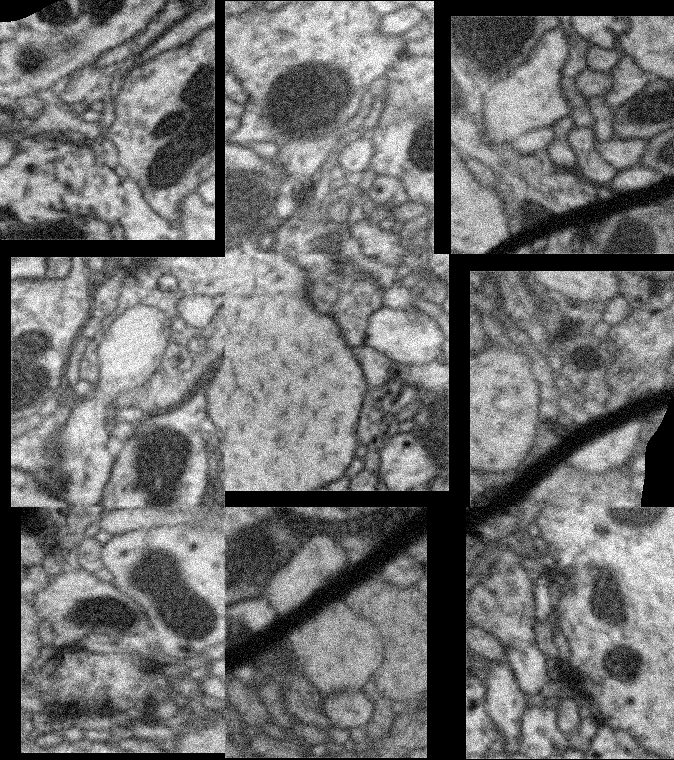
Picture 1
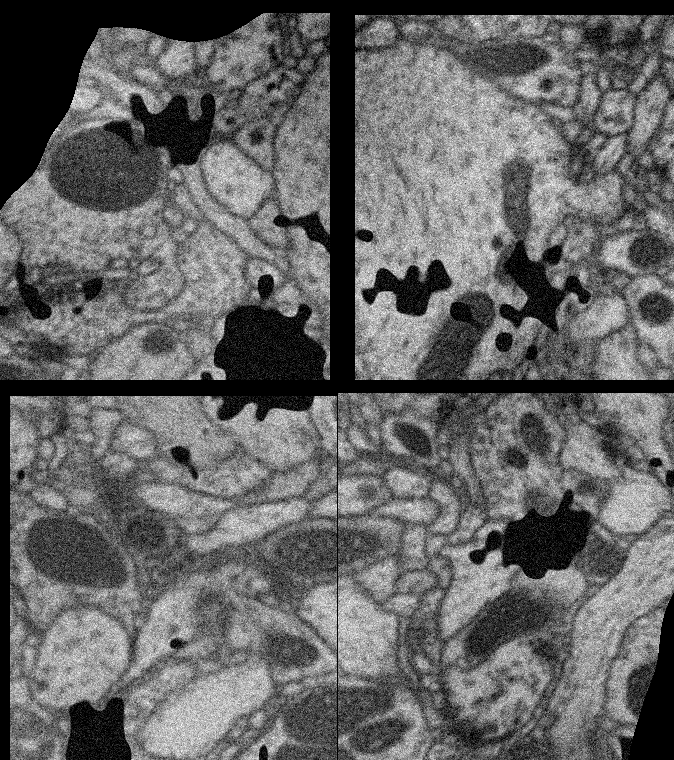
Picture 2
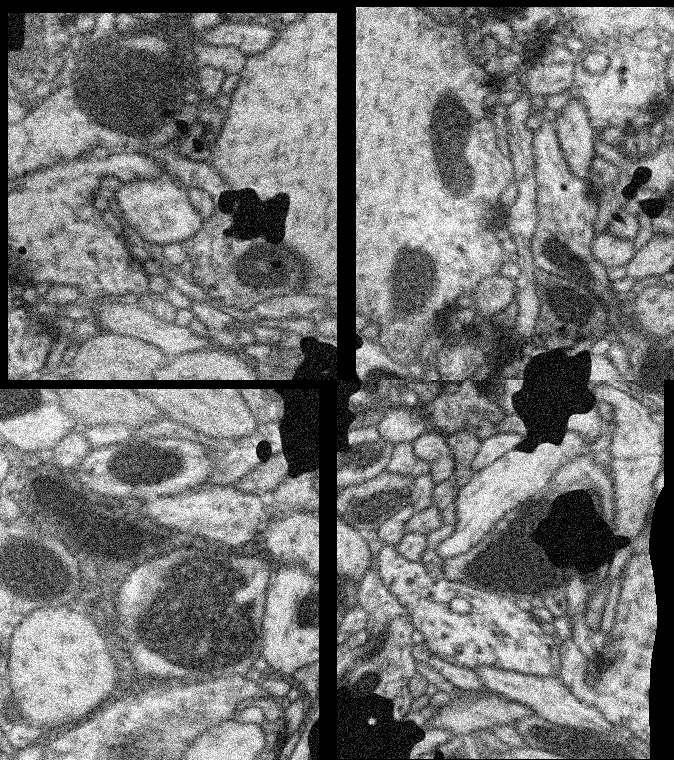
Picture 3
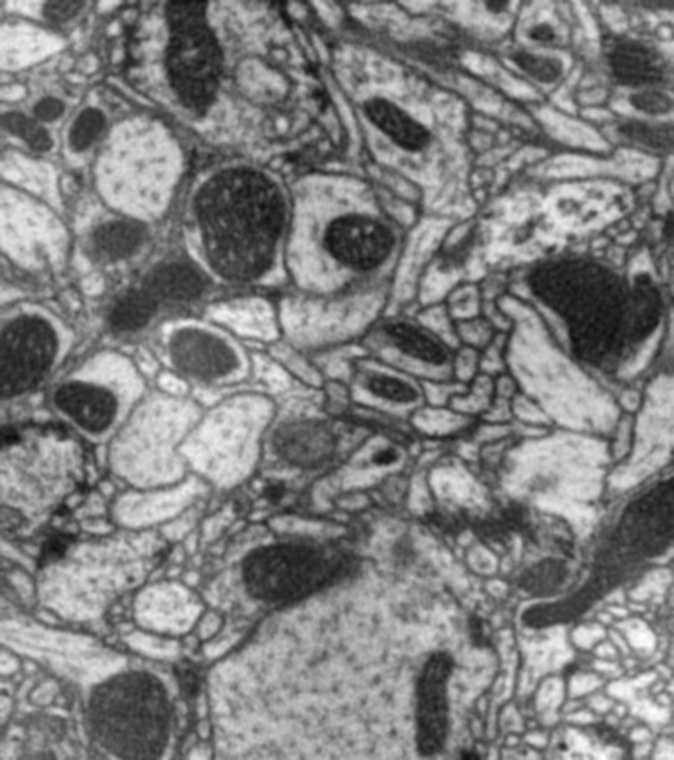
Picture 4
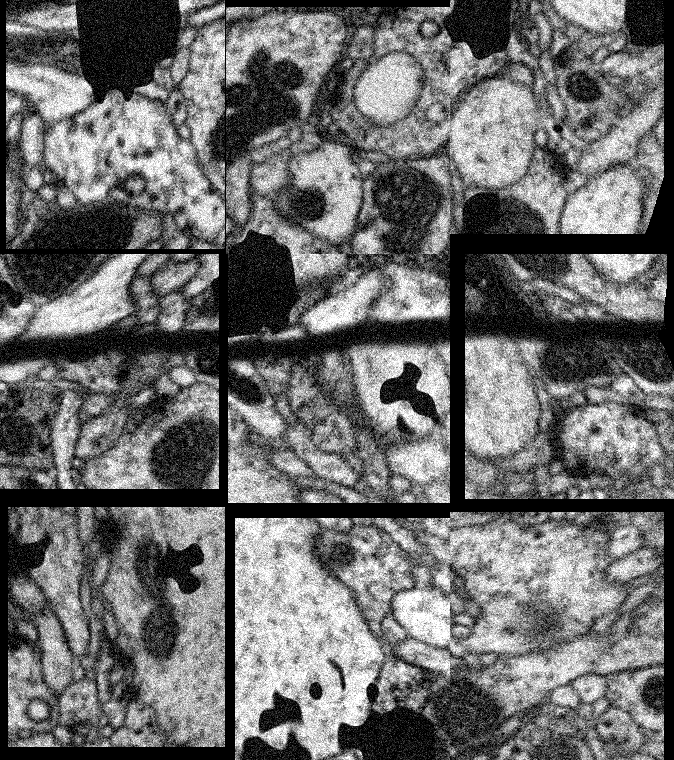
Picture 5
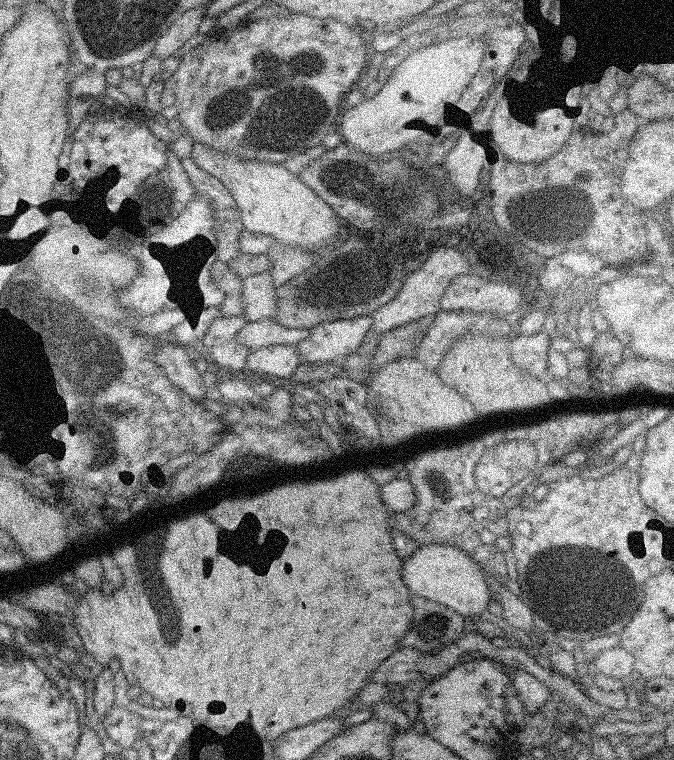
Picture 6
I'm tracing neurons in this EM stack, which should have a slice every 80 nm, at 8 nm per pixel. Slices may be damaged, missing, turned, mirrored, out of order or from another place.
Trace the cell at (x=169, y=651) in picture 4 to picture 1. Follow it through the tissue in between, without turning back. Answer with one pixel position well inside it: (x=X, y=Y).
(x=312, y=61)

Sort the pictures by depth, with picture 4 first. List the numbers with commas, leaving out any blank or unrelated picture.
4, 3, 5, 1, 2, 6

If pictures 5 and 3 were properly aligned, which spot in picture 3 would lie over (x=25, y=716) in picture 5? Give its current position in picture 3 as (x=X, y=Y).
(x=608, y=56)

